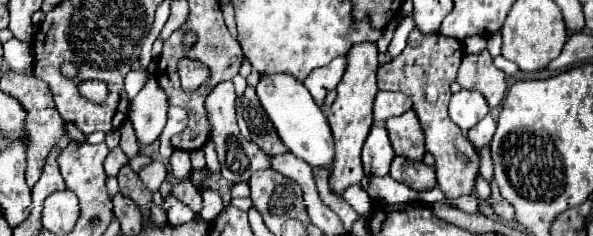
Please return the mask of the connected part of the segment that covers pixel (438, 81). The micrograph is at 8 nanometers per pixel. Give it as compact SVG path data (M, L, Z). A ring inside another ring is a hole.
M415 29L409 35L407 47L401 55L377 69L377 85L383 91L403 91L413 101L415 113L425 133L425 149L435 157L437 183L449 201L475 191L475 181L481 167L479 151L467 141L467 135L451 121L447 105L451 99L451 83L457 79L457 69L465 51L459 39L441 33L419 33Z

